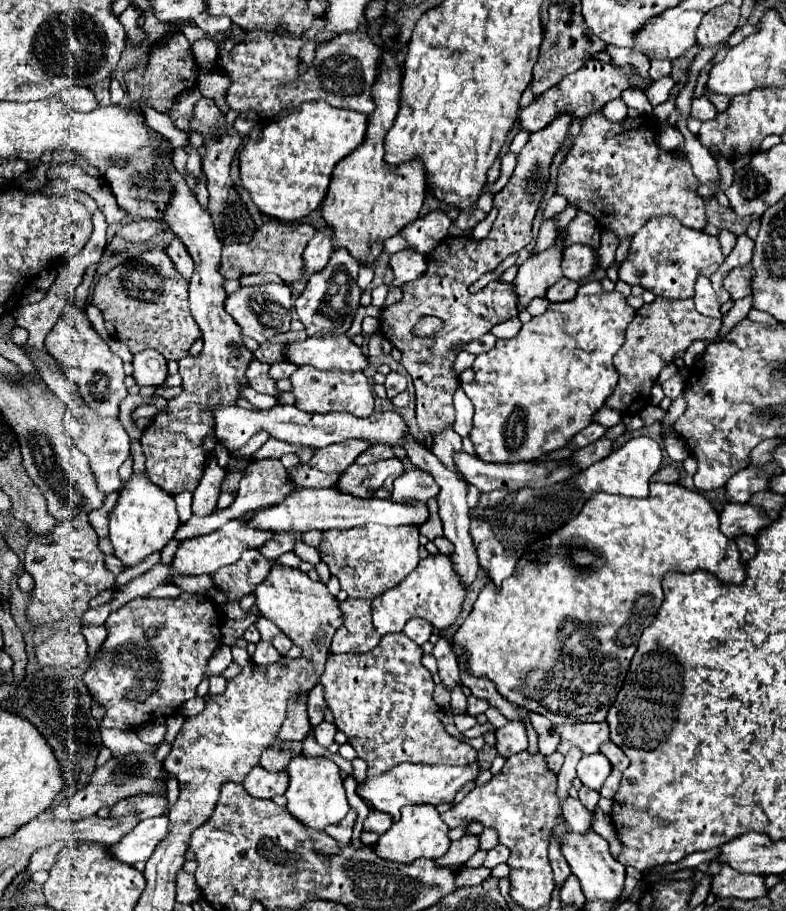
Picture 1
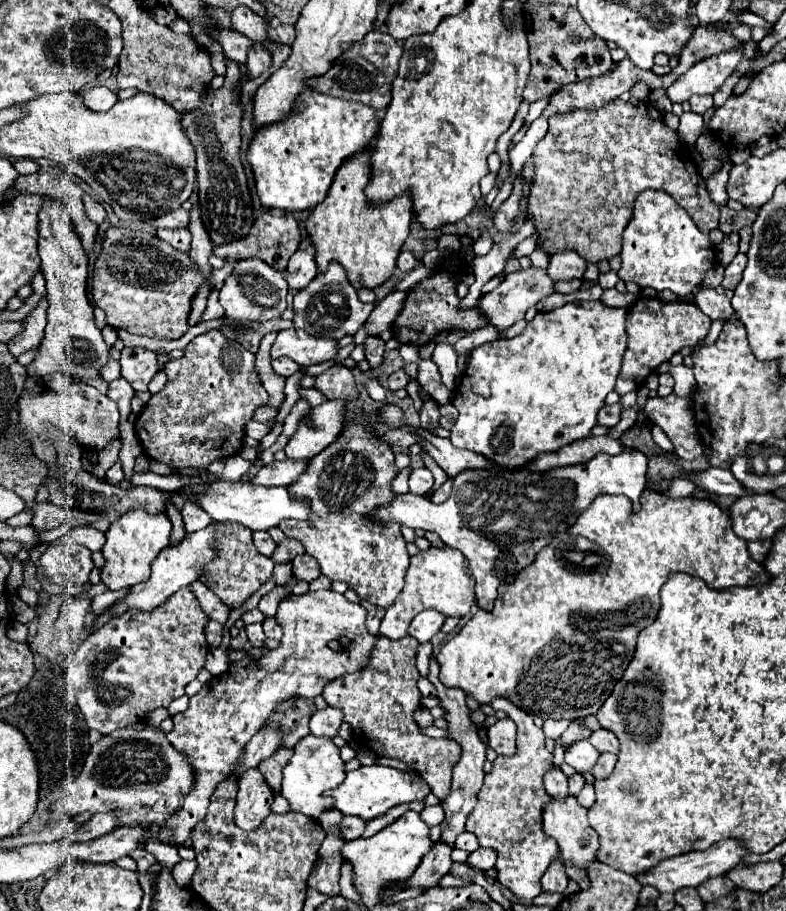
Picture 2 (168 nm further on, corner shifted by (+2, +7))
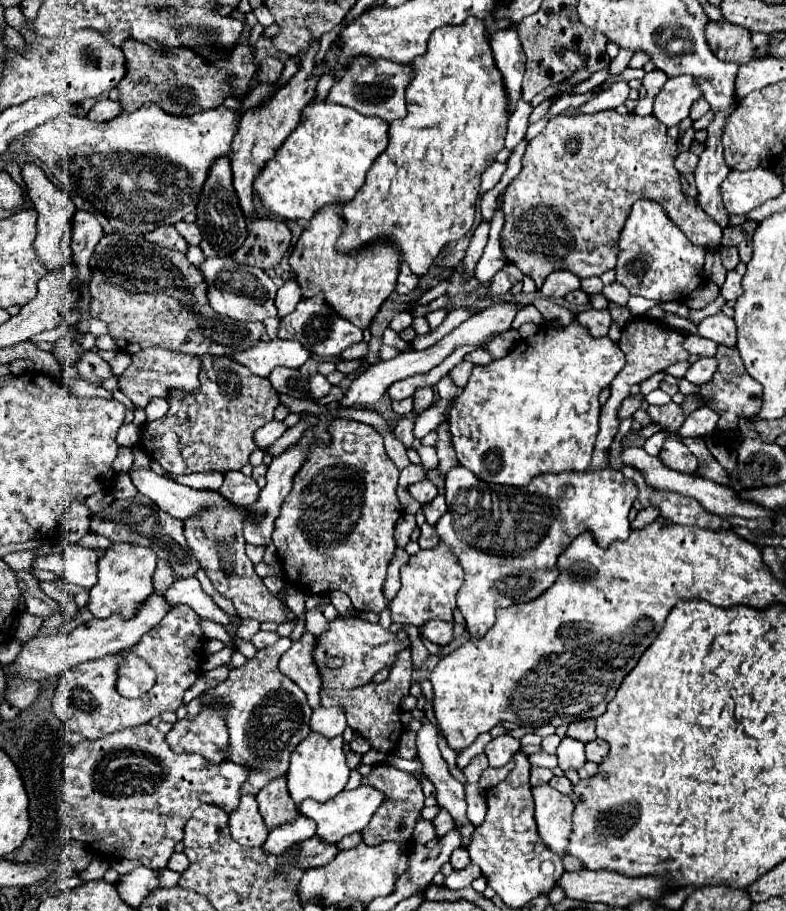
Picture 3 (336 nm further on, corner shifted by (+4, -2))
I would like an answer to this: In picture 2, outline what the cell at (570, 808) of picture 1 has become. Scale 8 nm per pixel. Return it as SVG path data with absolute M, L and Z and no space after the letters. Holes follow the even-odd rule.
M553 768L551 772L545 774L545 790L547 790L547 794L549 794L551 798L559 798L559 800L567 798L567 796L569 796L567 776L565 776L561 770Z

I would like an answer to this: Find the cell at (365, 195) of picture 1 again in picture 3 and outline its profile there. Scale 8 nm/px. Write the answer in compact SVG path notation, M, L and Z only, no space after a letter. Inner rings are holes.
M337 205L325 207L315 215L315 219L309 223L309 227L303 231L297 245L293 247L289 265L305 299L317 293L325 293L325 303L329 303L329 307L333 307L337 315L349 319L361 329L367 329L381 309L383 301L395 291L401 257L399 249L385 241L351 253L337 253L335 243L345 225L337 209Z

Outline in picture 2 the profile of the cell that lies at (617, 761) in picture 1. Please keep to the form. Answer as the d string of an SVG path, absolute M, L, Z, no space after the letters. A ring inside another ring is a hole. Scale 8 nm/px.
M605 728L593 732L589 740L591 740L591 744L593 744L599 752L611 752L611 754L617 754L617 752L619 752L619 740L617 740L617 736L615 736L613 732L605 730Z

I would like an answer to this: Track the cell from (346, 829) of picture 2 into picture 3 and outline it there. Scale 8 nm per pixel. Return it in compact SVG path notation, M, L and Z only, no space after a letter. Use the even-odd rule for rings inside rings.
M311 837L299 843L299 855L295 857L295 867L313 869L313 867L325 865L335 857L335 853L337 853L335 845L325 845L317 837Z

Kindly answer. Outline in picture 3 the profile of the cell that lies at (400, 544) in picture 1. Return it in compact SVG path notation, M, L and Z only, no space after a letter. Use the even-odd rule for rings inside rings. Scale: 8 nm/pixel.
M337 419L327 427L331 443L313 443L305 463L293 477L293 489L281 507L281 515L275 521L273 543L283 563L285 579L303 593L327 595L331 591L343 591L349 595L357 611L381 613L389 601L383 597L383 581L387 565L395 551L393 527L401 517L401 503L395 495L399 469L387 457L383 437L365 423Z

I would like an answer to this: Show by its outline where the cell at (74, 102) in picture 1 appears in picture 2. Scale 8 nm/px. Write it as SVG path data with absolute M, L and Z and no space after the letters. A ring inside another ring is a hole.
M95 86L95 88L87 88L83 94L83 104L91 110L109 110L115 102L117 102L117 94L113 94L109 88L105 86Z

